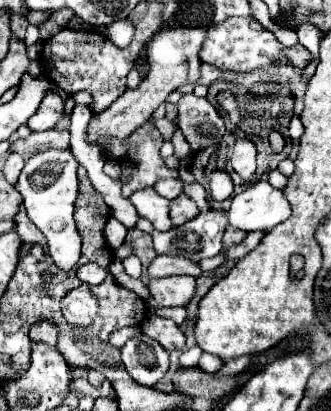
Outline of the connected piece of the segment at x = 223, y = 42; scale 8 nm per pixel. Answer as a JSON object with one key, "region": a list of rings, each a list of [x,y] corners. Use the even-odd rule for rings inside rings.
{"region":[[[227,18],[225,22],[217,24],[217,26],[209,26],[207,30],[207,38],[201,46],[201,62],[213,64],[221,70],[235,70],[235,72],[249,72],[255,68],[265,68],[271,64],[273,58],[277,56],[289,56],[291,64],[295,68],[303,68],[311,62],[311,54],[307,52],[307,48],[303,48],[301,44],[293,46],[293,48],[285,48],[269,30],[265,30],[261,24],[257,24],[257,20],[251,18]]]}

